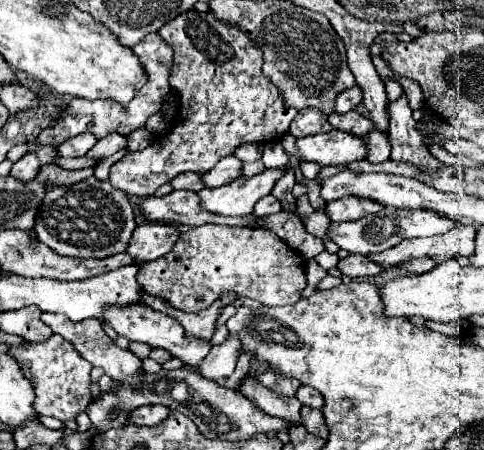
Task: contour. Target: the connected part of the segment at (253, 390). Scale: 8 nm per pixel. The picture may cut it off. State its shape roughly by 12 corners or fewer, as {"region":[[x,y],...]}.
{"region":[[247,378],[243,392],[269,416],[301,426],[299,400]]}

